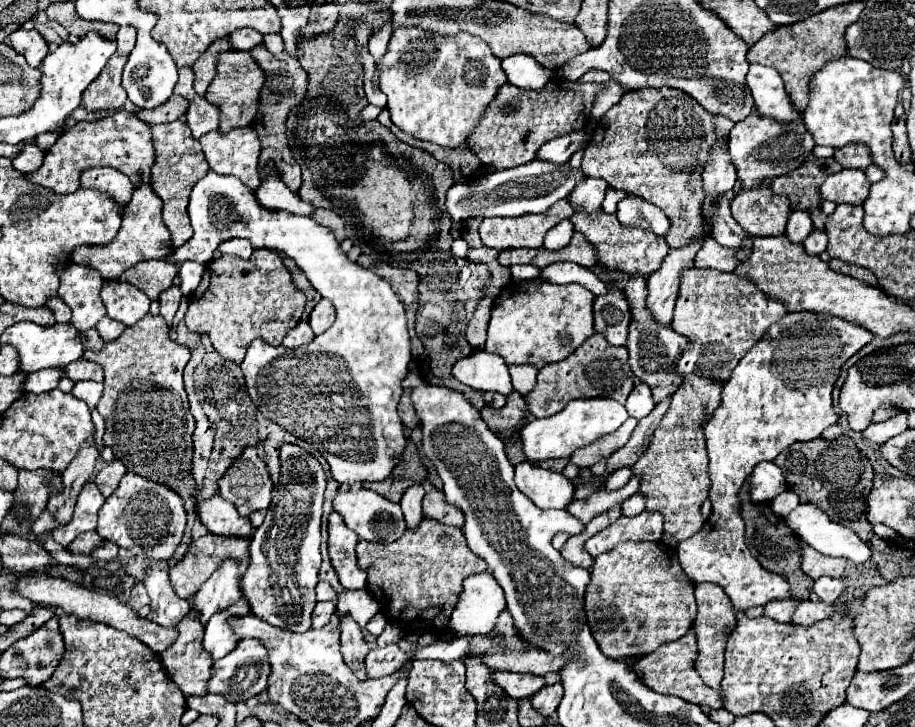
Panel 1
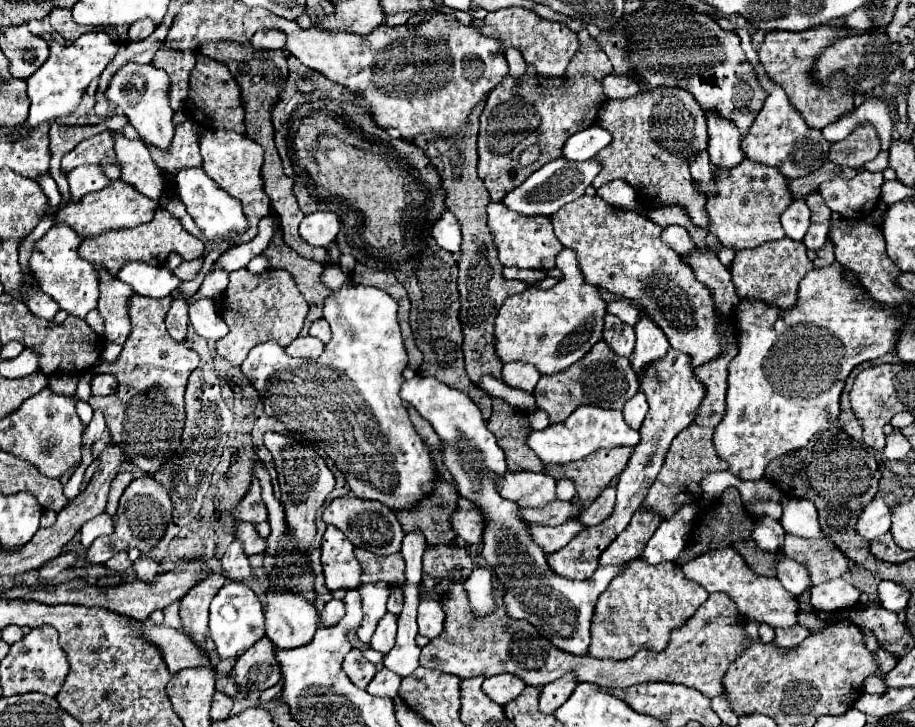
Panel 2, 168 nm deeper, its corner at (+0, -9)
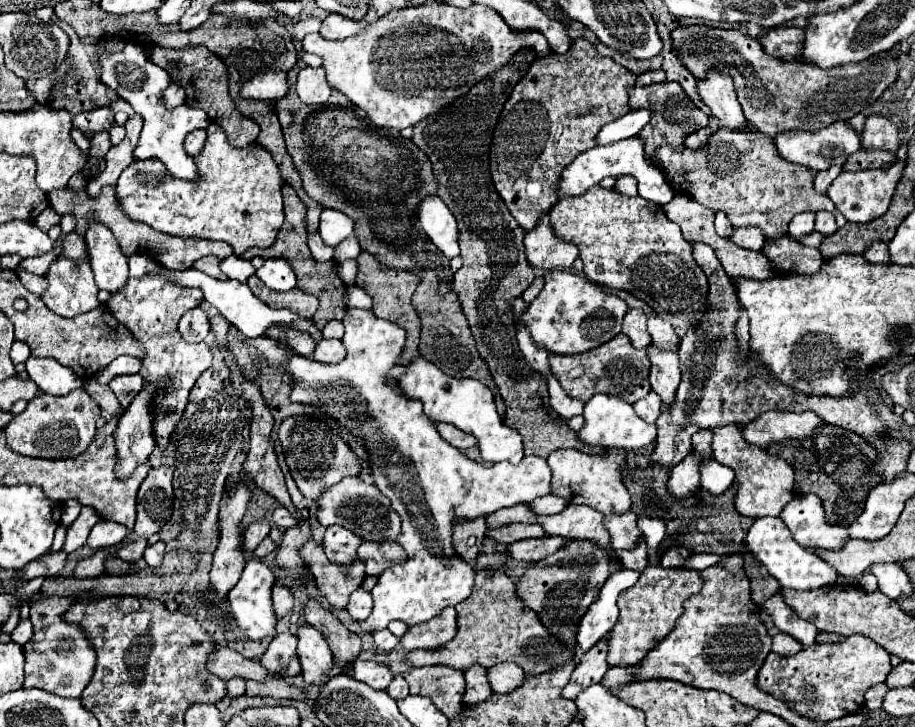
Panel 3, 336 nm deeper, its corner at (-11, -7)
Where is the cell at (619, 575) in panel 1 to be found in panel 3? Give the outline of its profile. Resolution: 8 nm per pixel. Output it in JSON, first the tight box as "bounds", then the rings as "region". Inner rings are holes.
{"bounds":[607,565,701,665],"region":[[[647,565],[639,577],[639,581],[625,589],[619,595],[619,619],[613,627],[613,631],[607,635],[609,641],[609,653],[607,661],[609,665],[635,665],[639,663],[651,649],[653,643],[665,639],[677,619],[681,617],[683,603],[691,595],[701,591],[701,571],[697,569],[665,569],[661,565]]]}

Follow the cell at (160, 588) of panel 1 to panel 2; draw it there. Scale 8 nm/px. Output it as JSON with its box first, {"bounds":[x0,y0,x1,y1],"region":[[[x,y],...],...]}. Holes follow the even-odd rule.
{"bounds":[134,557,158,581],"region":[[[138,557],[134,561],[134,569],[138,573],[138,579],[142,581],[150,581],[158,575],[158,563],[152,557]]]}

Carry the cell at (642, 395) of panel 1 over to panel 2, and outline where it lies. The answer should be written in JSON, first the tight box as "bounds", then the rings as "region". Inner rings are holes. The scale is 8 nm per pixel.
{"bounds":[622,391,648,429],"region":[[[638,391],[632,399],[628,399],[628,401],[626,401],[626,405],[624,405],[622,413],[624,413],[626,423],[628,423],[632,429],[640,429],[640,427],[642,427],[644,417],[646,417],[646,413],[648,413],[646,395],[644,395],[642,391]]]}

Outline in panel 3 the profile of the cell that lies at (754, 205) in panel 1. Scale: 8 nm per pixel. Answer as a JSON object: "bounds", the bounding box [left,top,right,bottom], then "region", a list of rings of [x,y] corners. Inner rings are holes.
{"bounds":[657,129,835,241],"region":[[[719,129],[699,151],[685,149],[683,153],[677,153],[671,145],[663,145],[657,149],[657,157],[663,161],[669,183],[673,183],[673,177],[677,177],[683,167],[685,177],[691,183],[687,195],[713,211],[723,211],[733,229],[759,227],[771,241],[787,235],[787,225],[797,213],[835,211],[835,205],[827,195],[813,193],[813,177],[809,169],[785,161],[777,153],[773,141],[755,131],[741,133]]]}

